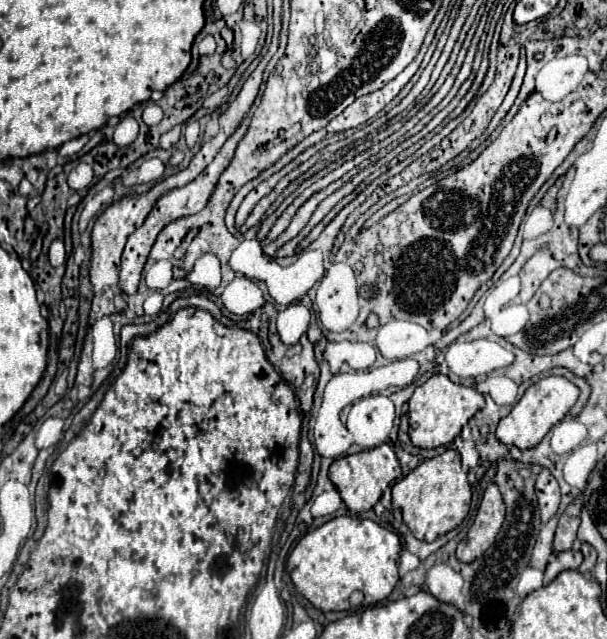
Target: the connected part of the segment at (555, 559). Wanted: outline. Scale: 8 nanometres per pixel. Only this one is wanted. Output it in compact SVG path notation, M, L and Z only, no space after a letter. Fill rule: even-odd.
M573 547L569 551L561 551L561 553L553 555L547 569L545 569L545 581L543 583L551 583L561 571L577 569L581 565L581 561L583 561L583 555L581 555L579 547Z

